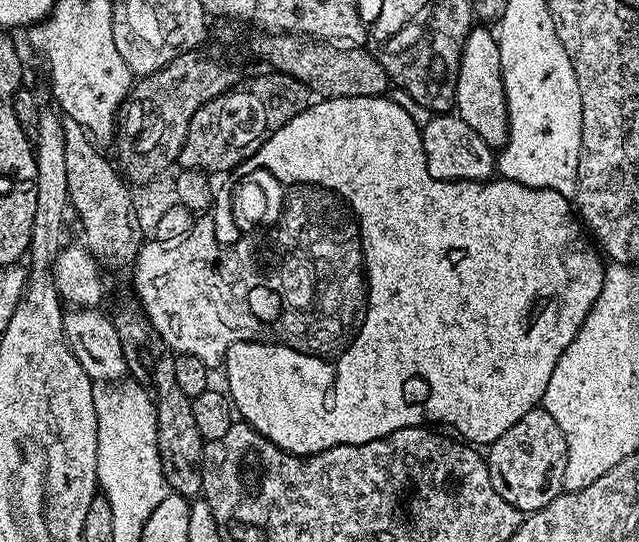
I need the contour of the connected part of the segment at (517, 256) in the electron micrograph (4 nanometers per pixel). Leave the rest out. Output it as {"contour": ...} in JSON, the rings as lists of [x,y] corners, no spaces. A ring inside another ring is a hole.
{"contour":[[[391,96],[383,97],[330,97],[327,99],[317,100],[317,105],[309,104],[301,113],[294,115],[294,119],[290,119],[278,131],[274,131],[262,143],[262,147],[244,162],[243,172],[252,172],[255,169],[265,169],[280,181],[281,186],[287,185],[304,185],[311,187],[314,183],[322,183],[324,185],[332,185],[332,189],[340,189],[340,193],[344,193],[344,197],[348,197],[348,201],[356,206],[356,212],[360,212],[360,221],[364,225],[364,249],[368,249],[368,269],[372,273],[372,313],[368,315],[368,325],[364,325],[364,333],[360,333],[360,341],[356,341],[356,349],[352,349],[352,353],[348,353],[348,357],[344,357],[344,361],[340,361],[340,365],[336,365],[336,369],[324,369],[324,365],[314,365],[305,357],[296,356],[296,353],[288,353],[287,347],[280,347],[274,344],[264,345],[259,339],[255,341],[239,341],[234,343],[226,351],[224,356],[224,364],[222,372],[228,380],[226,392],[234,406],[235,412],[248,424],[251,429],[257,429],[266,439],[270,439],[282,451],[292,453],[295,457],[308,457],[311,453],[321,453],[330,447],[338,447],[339,445],[361,445],[362,443],[370,443],[374,439],[382,439],[386,435],[390,435],[399,429],[405,429],[411,425],[423,426],[425,423],[445,423],[451,422],[452,426],[464,430],[466,439],[476,447],[487,447],[496,441],[510,427],[514,427],[514,423],[518,423],[518,419],[522,419],[522,415],[526,415],[531,409],[537,408],[543,402],[544,392],[546,391],[546,383],[550,383],[550,375],[554,375],[554,367],[558,363],[558,359],[562,355],[562,351],[566,351],[566,347],[570,347],[570,343],[574,339],[574,335],[578,335],[578,331],[582,327],[582,323],[586,319],[586,315],[590,311],[590,307],[598,299],[598,295],[602,291],[602,283],[604,282],[605,262],[602,260],[601,254],[594,248],[593,242],[586,236],[585,230],[582,228],[581,222],[578,220],[577,214],[574,212],[574,205],[565,194],[558,191],[548,189],[535,189],[534,187],[526,187],[522,183],[514,183],[513,181],[505,181],[503,179],[489,179],[486,181],[439,181],[430,175],[430,171],[426,167],[426,155],[422,147],[422,129],[416,121],[399,105],[396,101],[391,101]]]}

